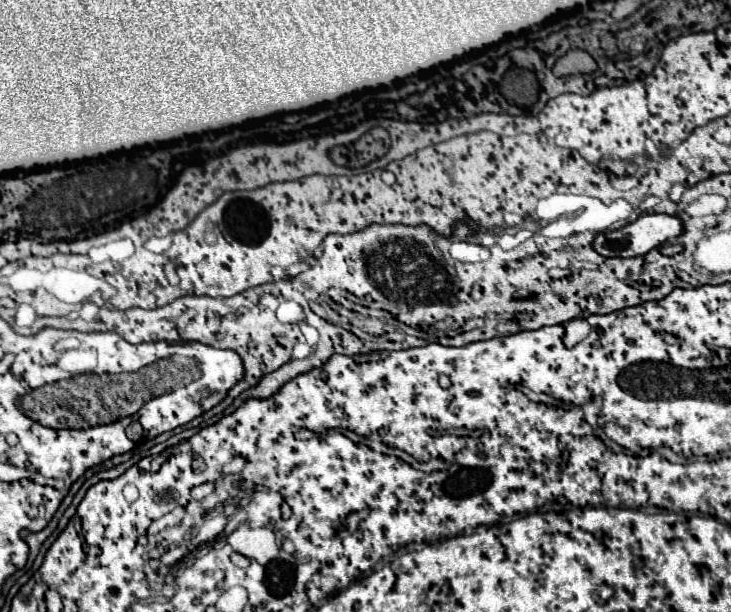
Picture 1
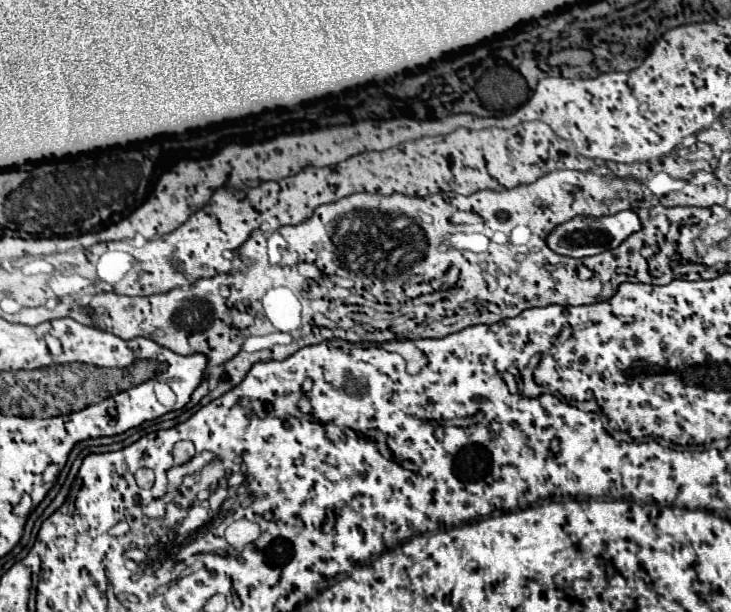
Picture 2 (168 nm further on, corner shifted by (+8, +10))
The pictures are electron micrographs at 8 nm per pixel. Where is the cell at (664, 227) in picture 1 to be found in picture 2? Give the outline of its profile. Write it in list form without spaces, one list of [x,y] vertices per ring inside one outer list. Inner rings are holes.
[[[621,211],[609,217],[575,217],[551,231],[547,237],[547,245],[559,253],[559,255],[569,255],[569,257],[589,257],[589,255],[599,255],[609,249],[617,249],[629,235],[641,231],[641,221],[635,211]]]

